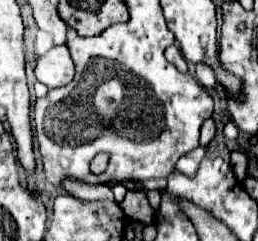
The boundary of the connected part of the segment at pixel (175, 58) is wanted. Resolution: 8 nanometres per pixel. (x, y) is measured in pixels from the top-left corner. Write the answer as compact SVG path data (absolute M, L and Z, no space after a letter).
M169 46L169 48L165 50L165 56L167 56L167 60L173 62L181 72L187 72L187 62L185 62L185 58L181 56L181 52L179 52L177 46Z

